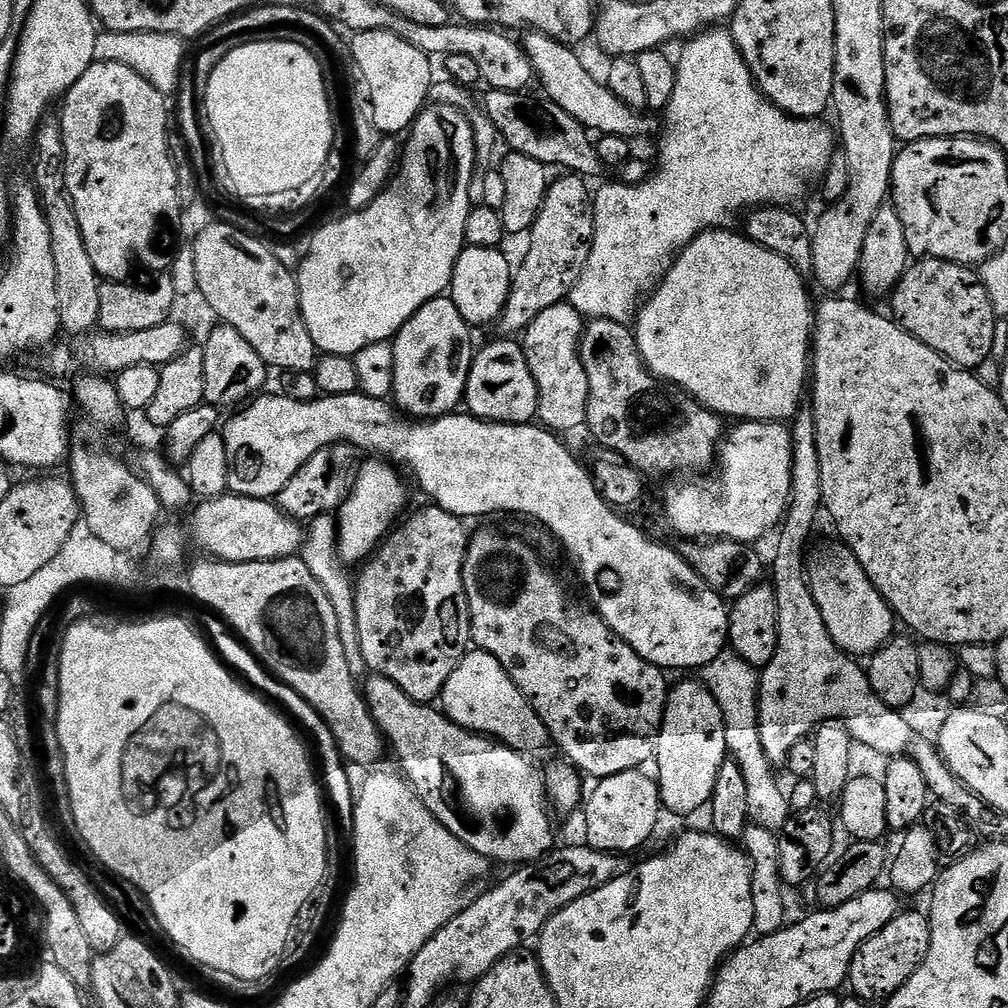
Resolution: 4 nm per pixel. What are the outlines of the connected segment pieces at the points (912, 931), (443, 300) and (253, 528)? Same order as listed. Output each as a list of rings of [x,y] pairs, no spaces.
[[[901,911],[878,934],[874,934],[854,954],[852,969],[848,971],[847,983],[857,997],[865,1002],[871,1000],[887,1001],[904,985],[912,975],[922,966],[926,954],[930,950],[930,934],[932,921],[920,912]]]
[[[447,295],[435,296],[400,327],[391,341],[394,350],[394,404],[403,415],[417,421],[455,413],[464,400],[468,371],[472,368],[473,329]]]
[[[225,494],[215,496],[213,500],[200,500],[191,512],[192,521],[188,526],[192,530],[193,542],[204,551],[201,553],[225,560],[228,564],[281,560],[295,556],[301,551],[306,539],[305,529],[300,529],[288,517],[289,513],[272,500]]]

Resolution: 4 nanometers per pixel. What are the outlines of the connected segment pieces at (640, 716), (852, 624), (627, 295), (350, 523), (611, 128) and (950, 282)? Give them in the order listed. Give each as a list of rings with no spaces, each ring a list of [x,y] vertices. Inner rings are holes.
[[[480,532],[468,541],[468,553],[464,559],[464,593],[468,599],[468,618],[470,621],[470,640],[479,651],[489,652],[494,658],[502,662],[506,674],[518,686],[518,690],[526,697],[528,704],[542,718],[548,727],[548,735],[553,745],[561,748],[563,759],[573,764],[585,777],[596,776],[597,781],[610,778],[614,774],[635,772],[645,767],[644,763],[651,761],[656,755],[656,739],[662,726],[662,718],[666,710],[670,680],[667,680],[665,669],[656,664],[646,662],[620,636],[614,635],[608,629],[608,623],[591,607],[583,608],[580,604],[571,604],[568,601],[568,592],[560,585],[560,580],[554,573],[548,572],[546,565],[540,561],[540,556],[528,544],[520,540],[511,540],[500,532]]]
[[[835,542],[820,550],[812,549],[805,559],[808,585],[828,633],[835,644],[851,656],[870,656],[882,645],[888,643],[895,633],[896,616],[892,608],[882,598],[877,588],[870,582],[861,563],[843,543]]]
[[[716,26],[711,30],[701,31],[693,35],[687,41],[688,44],[681,50],[680,56],[676,60],[676,81],[674,82],[674,98],[670,98],[666,109],[668,115],[668,125],[664,128],[664,141],[660,144],[660,165],[654,168],[648,179],[640,184],[604,184],[600,189],[595,189],[594,203],[594,238],[592,239],[592,249],[590,258],[578,278],[578,282],[572,288],[570,303],[576,307],[580,315],[588,320],[613,320],[619,324],[628,324],[637,315],[642,301],[649,294],[656,291],[660,286],[660,281],[664,279],[676,257],[683,252],[688,243],[701,236],[704,232],[713,230],[724,230],[736,215],[747,213],[753,208],[778,208],[781,206],[796,206],[796,203],[808,192],[808,187],[812,183],[819,181],[824,176],[831,165],[831,158],[838,150],[838,136],[823,123],[820,118],[802,120],[798,116],[788,116],[781,108],[775,108],[768,97],[761,92],[756,84],[756,79],[752,76],[752,71],[748,69],[748,63],[742,58],[738,46],[734,42],[731,31],[723,27]]]
[[[379,458],[365,460],[368,461],[359,465],[356,478],[350,485],[349,494],[338,509],[338,547],[341,561],[348,566],[367,561],[368,557],[377,551],[384,537],[405,515],[404,507],[408,504],[405,477],[386,460]]]
[[[535,30],[527,33],[528,37],[522,40],[524,53],[530,58],[532,70],[538,79],[538,84],[544,87],[543,95],[551,103],[558,105],[566,114],[572,116],[575,123],[587,128],[589,133],[600,136],[644,136],[652,128],[652,120],[648,114],[641,115],[634,111],[622,98],[614,98],[603,79],[595,80],[588,73],[588,68],[575,56],[569,45],[561,44],[559,40],[550,38],[544,32]]]
[[[917,259],[904,273],[904,277],[891,293],[892,312],[897,324],[905,328],[918,342],[930,346],[930,350],[965,370],[980,370],[987,361],[991,361],[994,346],[994,330],[997,314],[990,302],[990,294],[986,286],[980,283],[980,277],[969,265],[955,264],[945,260]]]

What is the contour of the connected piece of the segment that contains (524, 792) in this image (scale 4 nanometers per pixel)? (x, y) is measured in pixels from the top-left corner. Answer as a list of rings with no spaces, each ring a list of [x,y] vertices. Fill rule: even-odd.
[[[369,675],[363,681],[362,691],[376,727],[400,759],[398,768],[404,779],[411,784],[426,810],[430,810],[430,814],[434,814],[454,838],[466,842],[470,850],[482,854],[489,862],[501,860],[504,864],[512,864],[508,866],[530,864],[553,851],[557,843],[556,832],[552,829],[553,813],[544,790],[544,777],[541,769],[536,769],[525,753],[516,752],[479,732],[467,732],[445,716],[439,707],[414,702],[385,676]]]

